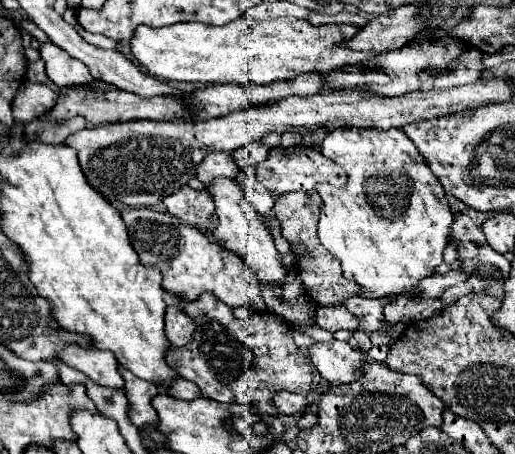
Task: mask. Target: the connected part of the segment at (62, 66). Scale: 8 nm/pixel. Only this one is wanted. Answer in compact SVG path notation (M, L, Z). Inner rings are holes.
M51 42L43 44L41 58L45 60L49 80L55 82L59 88L93 84L93 78L89 76L89 70L85 68L85 64L71 58L65 50L61 50L55 44L51 44Z

